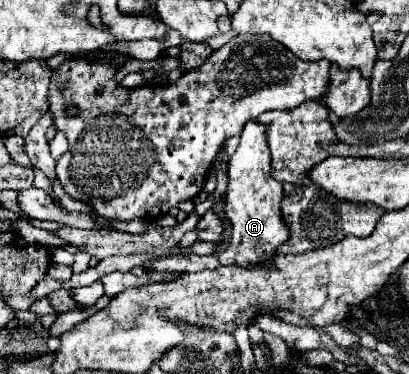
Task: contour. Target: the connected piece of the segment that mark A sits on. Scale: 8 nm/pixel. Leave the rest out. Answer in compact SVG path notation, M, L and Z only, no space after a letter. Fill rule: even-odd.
M248 121L240 135L240 145L228 163L228 191L226 191L226 217L232 225L230 245L214 255L174 255L154 261L152 269L172 269L182 273L216 269L218 265L252 265L268 261L274 255L276 245L288 239L288 227L282 221L280 199L282 185L270 177L270 147L268 147L268 125Z

